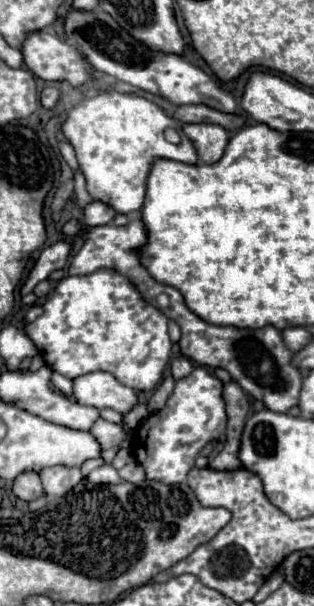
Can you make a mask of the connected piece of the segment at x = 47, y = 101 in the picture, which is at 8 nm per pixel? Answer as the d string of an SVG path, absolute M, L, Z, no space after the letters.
M45 87L41 93L41 105L45 109L53 109L59 103L59 89L55 87Z

